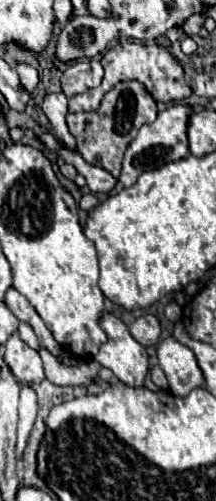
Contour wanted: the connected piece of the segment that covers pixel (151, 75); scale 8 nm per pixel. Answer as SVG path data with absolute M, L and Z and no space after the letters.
M119 43L115 47L111 47L103 57L101 57L101 65L105 69L105 77L101 81L99 87L95 89L87 89L75 97L69 99L69 111L95 111L99 109L99 103L103 99L103 95L107 91L111 91L117 83L121 81L139 81L145 85L145 89L151 93L151 97L155 101L163 101L163 103L171 103L171 101L181 101L187 99L191 95L191 87L185 83L183 79L183 67L179 65L179 61L165 49L159 45L145 45L145 43Z

